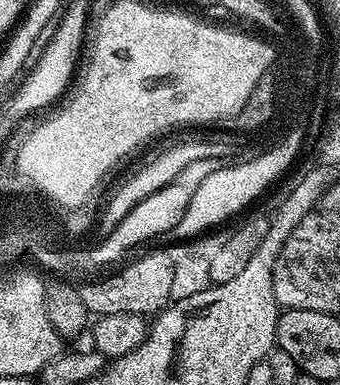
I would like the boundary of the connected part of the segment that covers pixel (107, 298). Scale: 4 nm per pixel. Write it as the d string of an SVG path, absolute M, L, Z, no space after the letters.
M156 252L147 257L129 262L128 266L106 280L105 283L95 284L93 287L81 286L81 300L91 315L102 317L115 315L119 312L132 312L143 316L152 316L167 307L171 301L170 289L172 287L173 264L169 253Z

